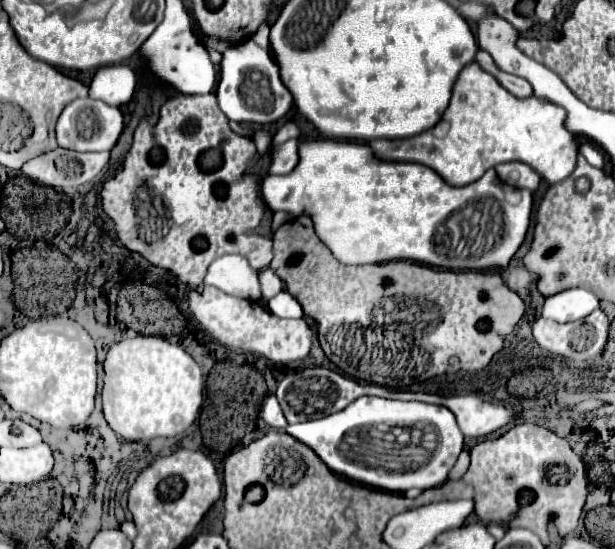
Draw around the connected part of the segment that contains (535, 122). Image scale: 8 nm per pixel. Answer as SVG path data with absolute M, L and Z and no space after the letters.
M474 61L458 73L454 83L450 105L442 116L442 120L450 125L444 137L422 131L422 135L410 139L372 139L370 147L380 159L422 163L454 187L474 183L486 169L506 161L524 161L532 165L542 179L554 185L574 171L578 155L574 137L564 129L564 117L566 111L558 105L538 97L514 97Z

